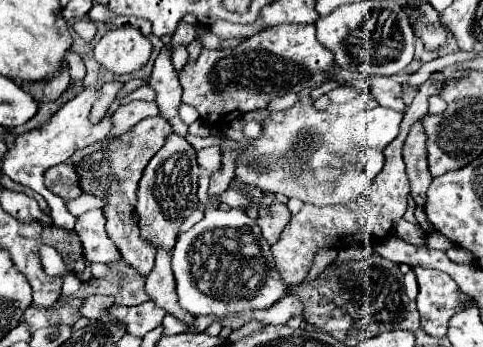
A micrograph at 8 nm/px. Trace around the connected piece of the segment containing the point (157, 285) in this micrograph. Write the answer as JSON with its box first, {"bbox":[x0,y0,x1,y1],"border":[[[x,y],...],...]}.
{"bbox":[145,249,195,325],"border":[[[159,249],[157,251],[155,267],[147,275],[147,281],[145,281],[145,291],[167,313],[175,315],[177,319],[181,319],[187,325],[195,323],[195,315],[187,313],[177,301],[175,277],[173,277],[173,269],[171,269],[171,251],[169,249]]]}

